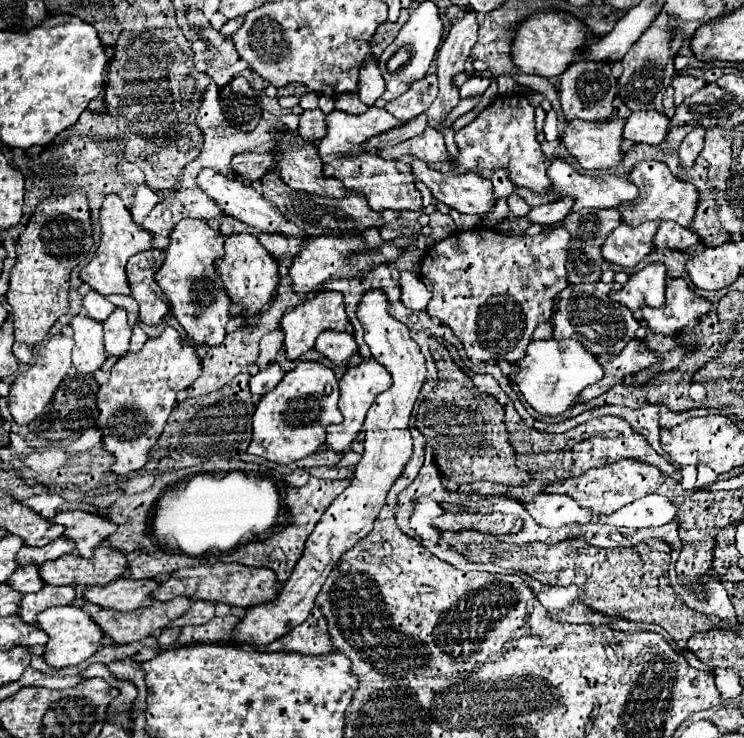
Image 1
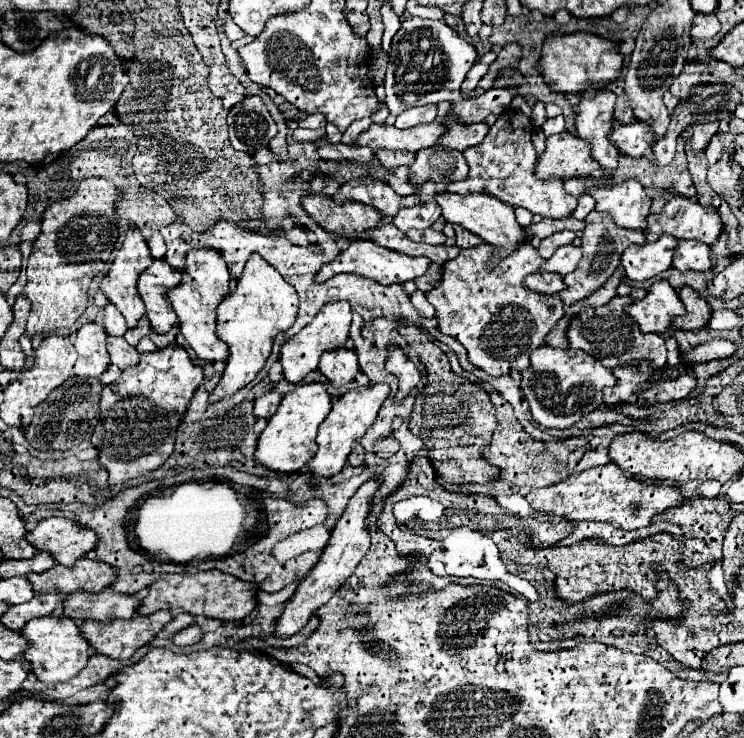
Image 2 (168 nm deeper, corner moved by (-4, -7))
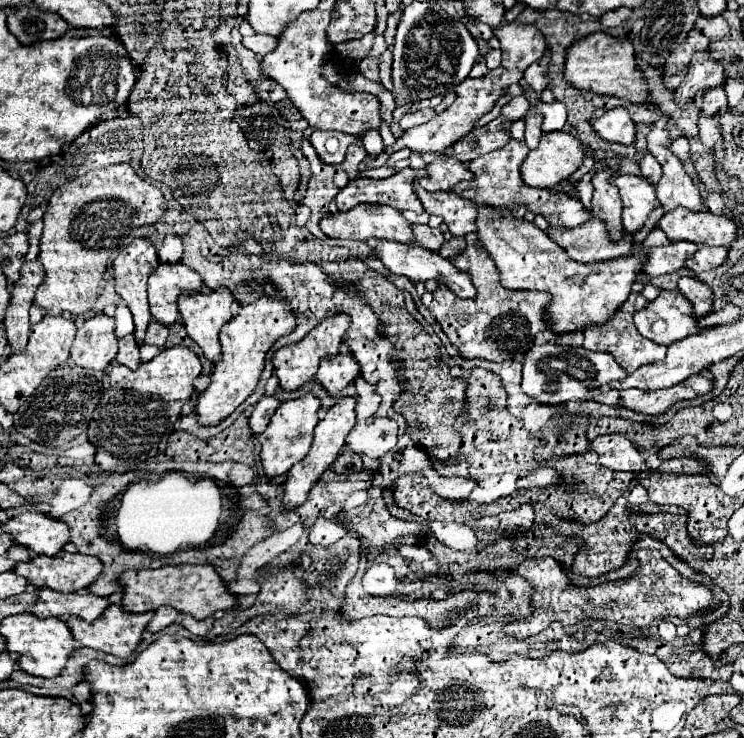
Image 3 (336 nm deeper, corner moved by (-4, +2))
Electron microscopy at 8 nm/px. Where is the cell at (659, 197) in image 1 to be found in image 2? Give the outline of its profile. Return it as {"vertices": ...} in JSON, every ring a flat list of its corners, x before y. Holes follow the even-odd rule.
{"vertices":[[671,193,659,215,649,215,649,225,651,233,645,231,647,241,673,235,677,239,697,239,705,245,713,245,723,231,723,223,711,207,691,203,677,193]]}

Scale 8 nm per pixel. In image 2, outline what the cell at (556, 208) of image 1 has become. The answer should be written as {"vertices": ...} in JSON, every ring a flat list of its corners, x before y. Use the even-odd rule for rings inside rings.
{"vertices":[[585,193,585,195,581,195,581,197,579,197,579,205,577,205,577,209,575,209,573,217,577,217,577,219,585,219,585,215,589,215,593,209,595,209,593,197]]}

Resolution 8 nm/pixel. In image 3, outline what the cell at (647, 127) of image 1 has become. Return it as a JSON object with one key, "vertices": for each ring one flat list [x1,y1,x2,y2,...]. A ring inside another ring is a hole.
{"vertices":[[617,106,613,110,607,110,601,118,591,120,593,130,597,136,609,142,619,142,619,144,633,144,635,142,635,122,629,118,629,112,623,106]]}

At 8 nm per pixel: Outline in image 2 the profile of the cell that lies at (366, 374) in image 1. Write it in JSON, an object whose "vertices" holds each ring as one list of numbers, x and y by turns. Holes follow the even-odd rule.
{"vertices":[[375,385,375,387,363,387,359,391,349,391,343,397,339,397,331,409,331,413,325,417,325,421,319,425,319,435,317,435,317,453,315,457,307,463,309,465,309,473,313,475,315,483,317,479,327,479,337,475,345,463,347,463,347,455,353,449,353,443,363,437,363,433,373,425,381,403,387,399,389,395,389,385]]}

